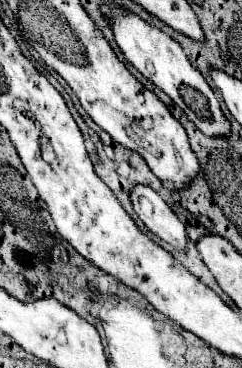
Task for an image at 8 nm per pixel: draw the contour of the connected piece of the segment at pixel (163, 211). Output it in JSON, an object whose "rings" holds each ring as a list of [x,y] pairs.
{"rings":[[[134,185],[128,193],[136,215],[162,241],[176,249],[186,249],[186,231],[182,221],[174,215],[170,205],[148,185]]]}

